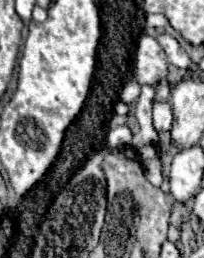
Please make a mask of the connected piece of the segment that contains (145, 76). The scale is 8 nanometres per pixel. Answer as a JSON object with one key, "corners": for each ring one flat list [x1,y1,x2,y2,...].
{"corners":[[142,36,136,50,134,74,140,84,158,84,168,76,168,60,156,38]]}

